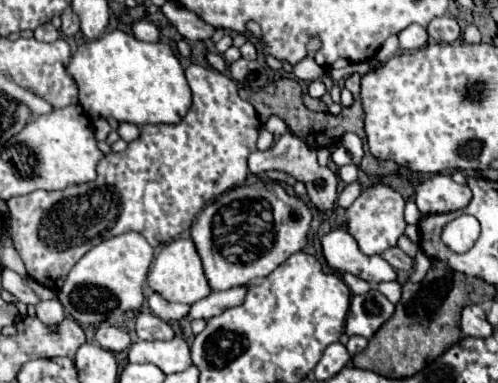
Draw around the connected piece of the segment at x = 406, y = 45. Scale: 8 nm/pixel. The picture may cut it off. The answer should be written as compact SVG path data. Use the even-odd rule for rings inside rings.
M418 24L408 26L406 30L402 30L402 32L398 34L398 38L400 38L400 50L408 50L408 52L418 50L418 48L422 48L422 46L428 42L426 28L422 28L422 26L418 26Z

